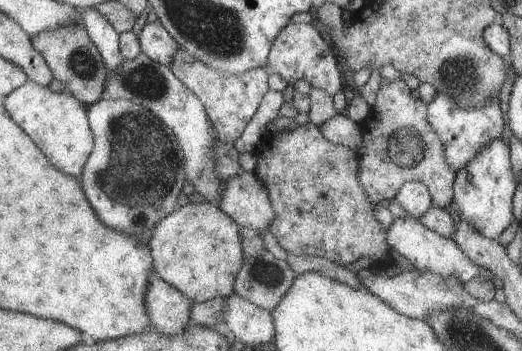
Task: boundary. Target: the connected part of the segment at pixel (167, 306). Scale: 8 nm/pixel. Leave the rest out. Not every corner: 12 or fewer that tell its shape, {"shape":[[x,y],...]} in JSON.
{"shape":[[155,270],[147,309],[154,329],[183,335],[194,301]]}

